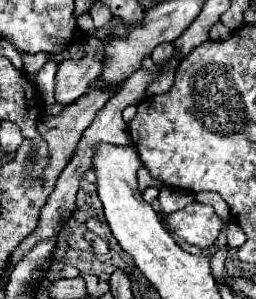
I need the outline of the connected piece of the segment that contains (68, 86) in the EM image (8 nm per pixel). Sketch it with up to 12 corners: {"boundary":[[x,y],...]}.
{"boundary":[[87,38],[85,58],[63,60],[55,74],[55,100],[63,106],[83,96],[101,74],[103,48]]}

